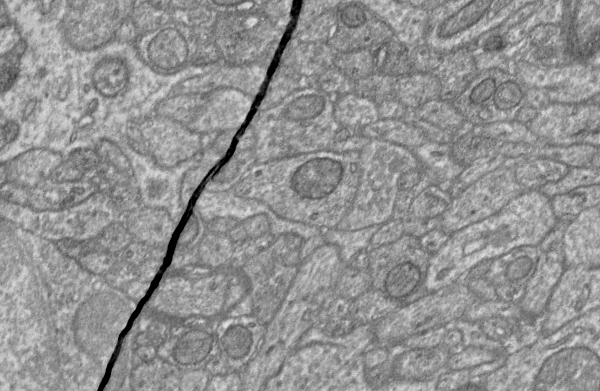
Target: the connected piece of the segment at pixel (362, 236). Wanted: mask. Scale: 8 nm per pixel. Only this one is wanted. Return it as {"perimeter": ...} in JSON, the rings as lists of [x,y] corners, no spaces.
{"perimeter":[[[375,225],[357,231],[343,231],[337,228],[323,230],[326,243],[338,248],[340,259],[344,265],[360,251],[370,249],[370,241],[373,235],[382,225]]]}

